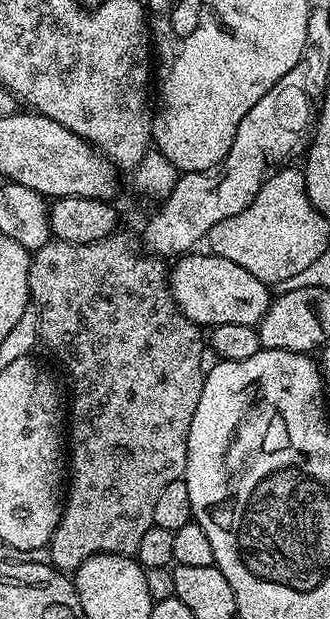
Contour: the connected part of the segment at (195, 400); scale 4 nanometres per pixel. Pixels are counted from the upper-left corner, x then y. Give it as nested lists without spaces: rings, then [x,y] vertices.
[[[114,234],[90,244],[72,244],[53,238],[39,251],[32,253],[29,261],[29,294],[35,308],[37,304],[37,324],[41,327],[41,336],[45,339],[46,346],[61,359],[61,364],[69,371],[69,380],[73,383],[73,413],[70,416],[68,413],[67,416],[67,452],[71,457],[71,479],[68,481],[67,495],[63,500],[61,520],[57,523],[53,537],[49,539],[47,545],[51,550],[53,567],[66,574],[72,573],[83,561],[92,556],[104,552],[116,556],[133,556],[140,549],[147,530],[154,527],[155,502],[160,492],[166,488],[167,482],[175,482],[185,475],[191,418],[195,418],[195,410],[199,406],[199,394],[203,394],[206,374],[203,362],[207,344],[203,339],[202,329],[195,321],[188,320],[179,310],[169,289],[166,261],[152,254],[140,256],[129,245],[128,238],[121,235]]]

